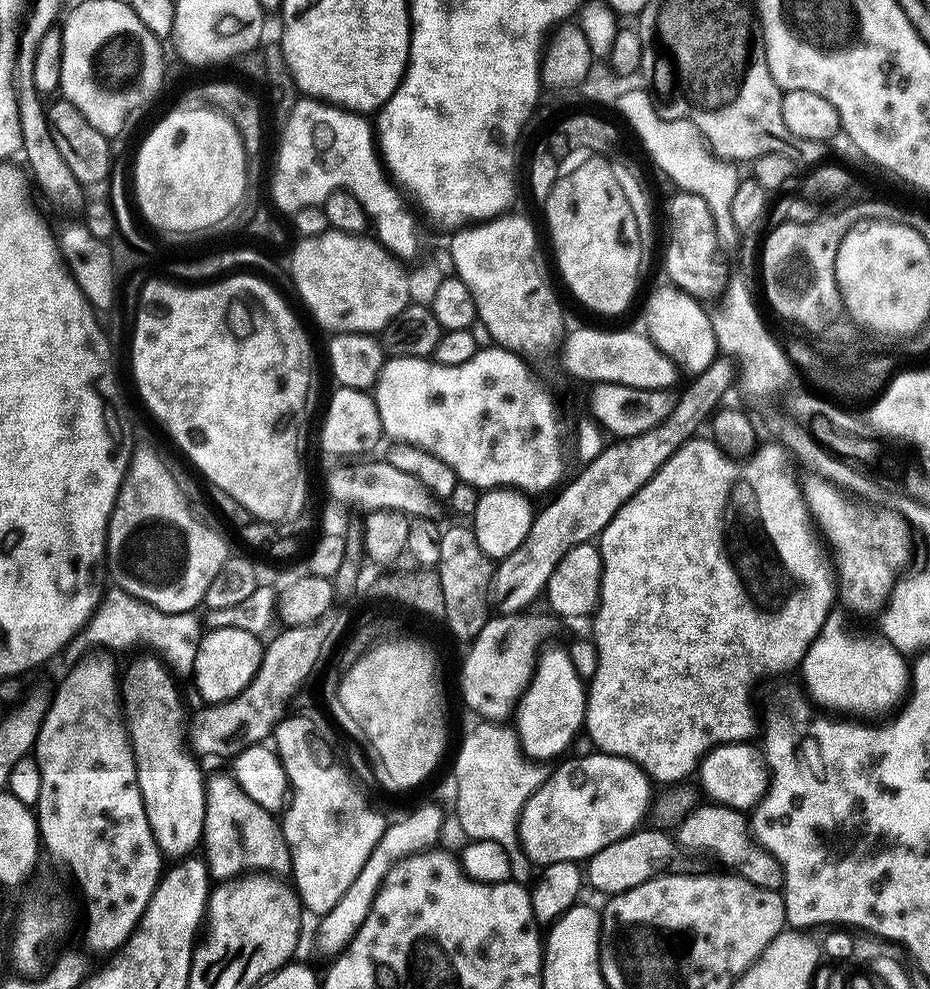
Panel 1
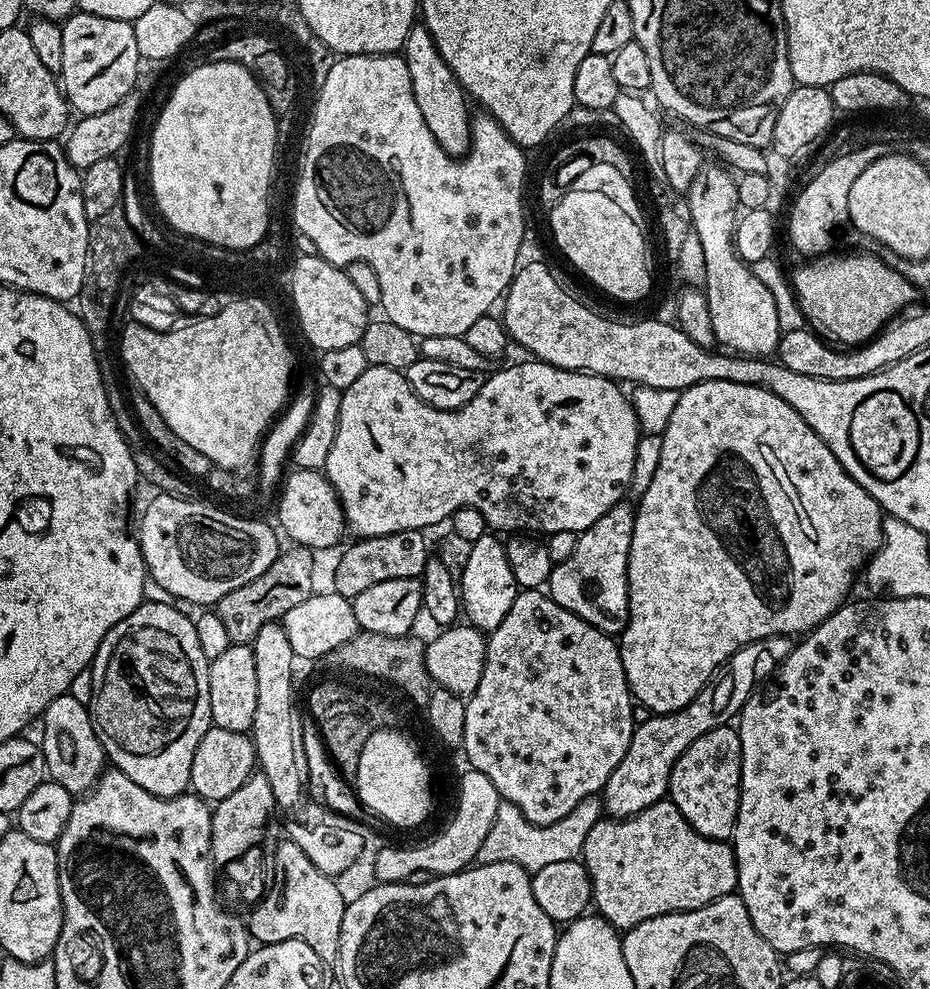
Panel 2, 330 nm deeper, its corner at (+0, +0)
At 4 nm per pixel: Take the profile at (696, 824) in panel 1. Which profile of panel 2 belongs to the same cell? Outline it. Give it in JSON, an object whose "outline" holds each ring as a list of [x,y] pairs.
{"outline":[[[668,798],[662,799],[649,808],[643,808],[635,816],[625,816],[623,818],[600,818],[592,825],[588,835],[584,838],[582,849],[582,863],[588,870],[592,878],[592,899],[594,908],[599,915],[603,916],[613,928],[617,930],[627,930],[646,922],[655,916],[661,916],[667,912],[688,912],[692,908],[706,906],[711,900],[717,900],[720,896],[730,896],[737,891],[736,887],[736,854],[731,843],[723,840],[708,839],[700,836],[684,819],[682,813],[675,807]]]}

